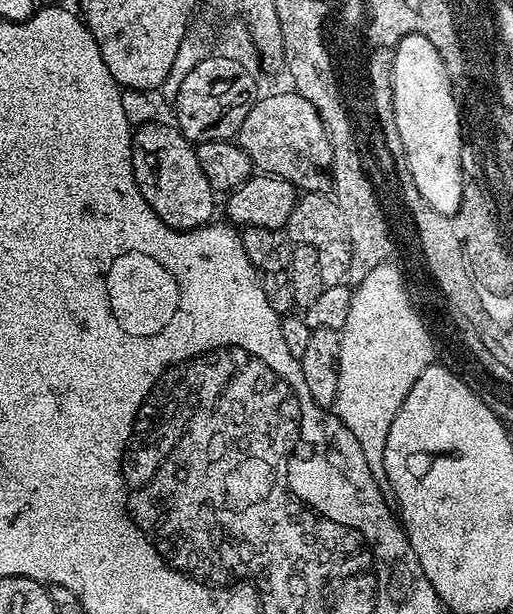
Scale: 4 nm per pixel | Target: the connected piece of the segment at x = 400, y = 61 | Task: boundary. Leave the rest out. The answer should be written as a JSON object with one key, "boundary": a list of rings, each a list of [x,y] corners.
{"boundary":[[[404,36],[394,52],[393,104],[401,154],[407,160],[407,169],[411,181],[417,186],[419,199],[424,200],[437,214],[451,216],[459,211],[463,201],[465,179],[465,169],[462,166],[465,124],[461,119],[457,92],[447,77],[441,54],[429,39]]]}

